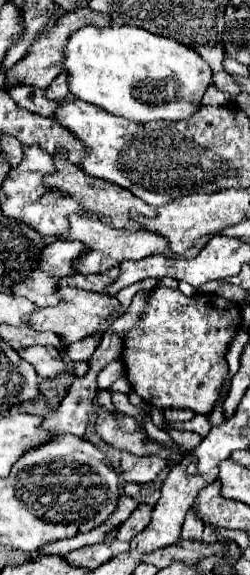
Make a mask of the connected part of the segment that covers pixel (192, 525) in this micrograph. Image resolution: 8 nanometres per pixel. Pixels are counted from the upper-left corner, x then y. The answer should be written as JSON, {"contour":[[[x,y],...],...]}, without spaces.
{"contour":[[[190,510],[186,514],[186,522],[184,522],[184,528],[182,528],[182,536],[184,538],[202,540],[202,530],[204,530],[204,522],[200,522],[200,518],[194,516],[194,510]]]}

